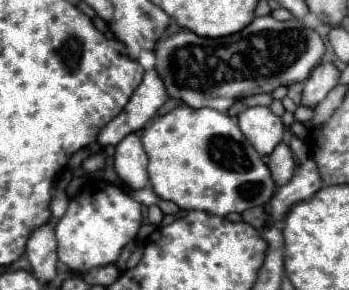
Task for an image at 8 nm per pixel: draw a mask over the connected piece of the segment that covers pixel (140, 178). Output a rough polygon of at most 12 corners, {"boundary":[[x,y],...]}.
{"boundary":[[138,134],[114,154],[116,174],[134,190],[148,184],[148,156]]}

